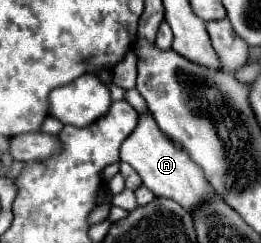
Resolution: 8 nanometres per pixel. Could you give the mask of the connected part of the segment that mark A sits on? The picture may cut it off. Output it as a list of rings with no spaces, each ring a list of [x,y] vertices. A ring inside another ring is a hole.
[[[150,113],[140,115],[140,121],[138,121],[138,127],[134,129],[134,133],[120,145],[120,161],[130,163],[136,169],[136,173],[142,177],[142,183],[156,197],[172,199],[172,201],[180,203],[188,213],[194,213],[198,209],[198,205],[202,205],[204,201],[210,201],[214,195],[208,181],[204,179],[202,169],[198,169],[198,165],[192,165],[188,153],[180,145],[170,141],[158,129],[158,125]]]

